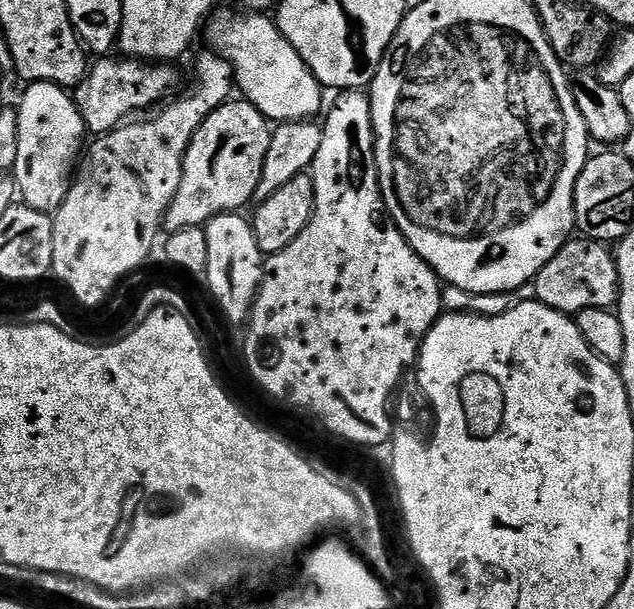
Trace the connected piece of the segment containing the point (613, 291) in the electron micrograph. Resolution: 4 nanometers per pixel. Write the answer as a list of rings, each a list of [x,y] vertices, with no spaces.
[[[571,238],[566,245],[534,275],[534,296],[552,310],[577,314],[589,308],[613,309],[618,302],[618,262],[605,243]]]

